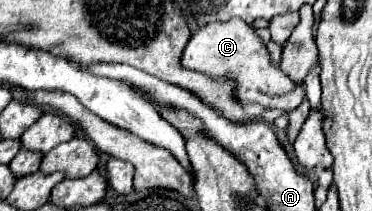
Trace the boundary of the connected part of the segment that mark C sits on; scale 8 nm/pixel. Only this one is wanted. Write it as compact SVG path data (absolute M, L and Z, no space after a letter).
M231 18L227 22L209 22L195 32L183 50L181 62L187 70L207 74L215 80L235 82L235 98L247 102L259 102L265 108L279 108L283 112L295 110L305 100L303 86L291 82L279 66L269 62L269 54L261 38L255 34L253 26L245 24L241 18Z

